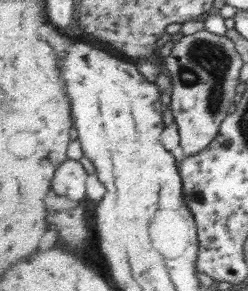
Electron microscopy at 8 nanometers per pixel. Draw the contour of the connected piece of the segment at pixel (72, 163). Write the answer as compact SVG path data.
M67 159L54 175L52 189L57 195L63 195L81 203L87 198L87 179L89 175L78 160Z

